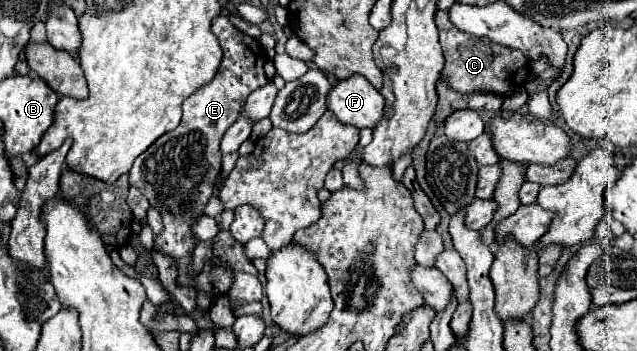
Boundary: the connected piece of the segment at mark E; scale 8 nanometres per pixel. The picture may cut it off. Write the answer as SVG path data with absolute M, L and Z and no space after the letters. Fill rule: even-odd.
M216 16L216 20L212 22L212 32L220 40L220 48L224 52L214 80L184 100L184 116L178 128L160 136L160 140L156 140L156 144L152 144L148 152L142 152L136 158L132 170L128 172L128 182L130 186L136 186L148 198L150 206L162 214L164 230L162 234L154 236L154 244L158 244L164 254L176 258L180 270L178 280L182 284L198 286L200 290L218 296L228 292L228 286L232 284L232 268L220 260L212 260L198 276L190 276L188 264L196 246L196 238L192 236L190 226L202 216L202 208L214 194L212 188L216 176L222 170L220 138L236 122L248 94L264 86L268 78L264 78L266 52L264 48L260 48L258 40L238 32L226 16Z

